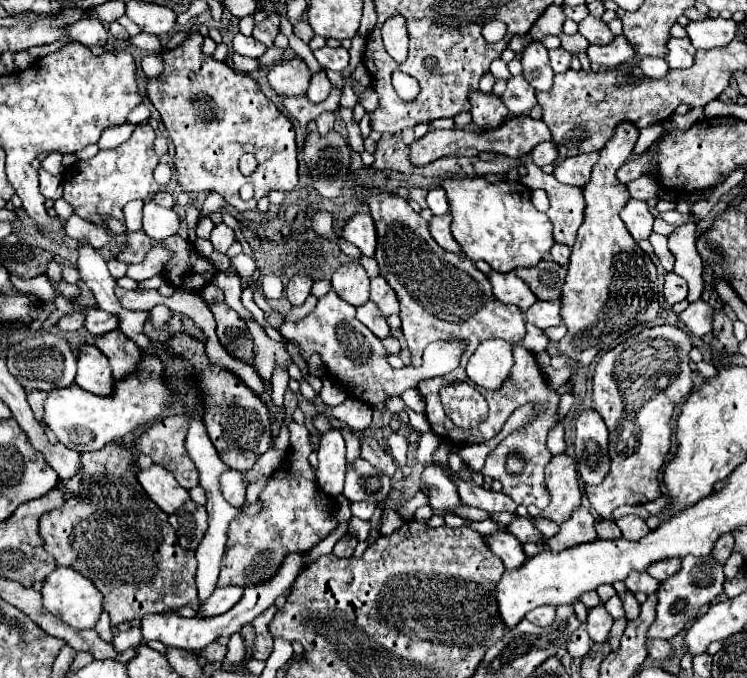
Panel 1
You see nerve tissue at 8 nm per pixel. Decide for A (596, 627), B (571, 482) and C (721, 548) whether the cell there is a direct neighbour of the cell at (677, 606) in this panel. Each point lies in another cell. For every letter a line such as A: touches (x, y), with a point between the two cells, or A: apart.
A: apart
B: apart
C: touches (716, 560)

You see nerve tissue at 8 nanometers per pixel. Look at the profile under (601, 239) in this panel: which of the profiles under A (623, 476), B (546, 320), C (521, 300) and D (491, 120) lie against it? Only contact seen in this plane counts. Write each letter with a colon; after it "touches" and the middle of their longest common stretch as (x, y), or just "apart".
A: touches (599, 357)
B: touches (560, 311)
C: apart
D: apart

